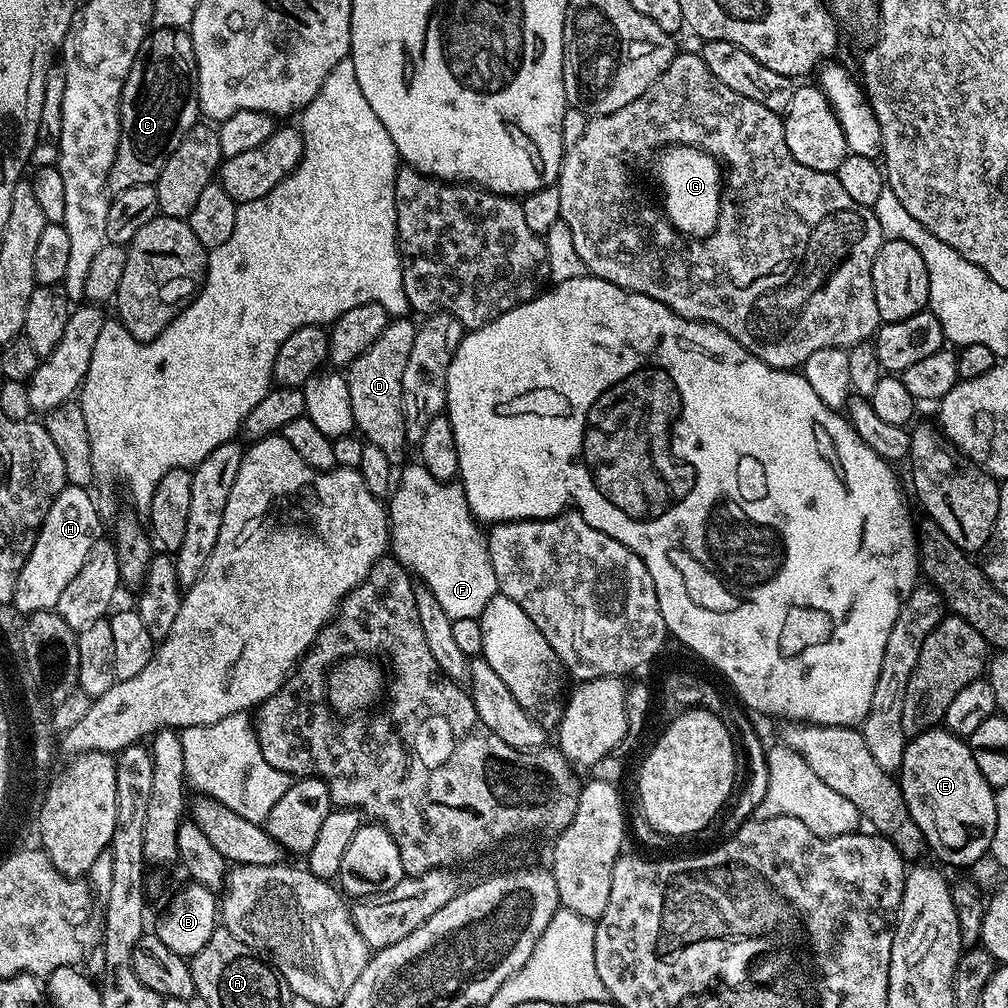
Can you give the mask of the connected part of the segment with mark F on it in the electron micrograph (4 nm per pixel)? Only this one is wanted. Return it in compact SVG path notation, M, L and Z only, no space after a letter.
M408 462L399 469L398 479L391 489L386 507L392 539L391 555L402 567L408 569L421 585L429 588L430 593L434 594L442 610L452 621L464 618L479 620L486 609L486 604L494 598L498 589L485 533L466 502L464 489L459 483L434 478L434 474L430 474L430 470L426 470L419 462L413 462L413 464Z

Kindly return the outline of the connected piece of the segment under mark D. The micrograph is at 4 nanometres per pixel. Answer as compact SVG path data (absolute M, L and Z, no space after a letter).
M408 318L393 319L376 341L346 368L355 431L367 443L378 446L394 466L405 463L404 448L409 447L402 414L402 373L406 371L406 361L416 337L417 325L410 321Z

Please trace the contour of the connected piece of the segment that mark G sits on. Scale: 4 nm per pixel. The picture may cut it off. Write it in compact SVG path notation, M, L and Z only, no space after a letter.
M689 144L665 147L656 158L656 176L660 179L661 190L664 191L664 204L662 203L664 215L685 238L709 236L718 226L720 213L722 191L720 161L701 148L692 148Z

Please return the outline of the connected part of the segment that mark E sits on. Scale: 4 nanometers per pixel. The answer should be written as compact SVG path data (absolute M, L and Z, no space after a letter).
M943 726L911 737L904 748L898 783L910 818L914 818L918 830L922 830L925 845L941 860L941 865L953 864L956 868L964 868L989 855L996 825L996 792L986 778L982 778L982 770L978 770L978 762L974 762L967 739L955 736Z

